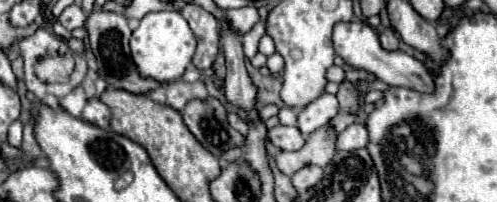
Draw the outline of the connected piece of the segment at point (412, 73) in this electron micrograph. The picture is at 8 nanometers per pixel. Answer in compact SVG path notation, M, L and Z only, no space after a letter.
M353 19L349 23L337 23L335 25L333 45L335 45L335 53L339 57L343 57L343 61L349 67L365 69L365 71L373 73L377 79L391 85L391 87L411 87L411 89L417 89L421 93L431 93L433 91L433 77L419 59L415 59L415 57L411 57L403 51L385 51L379 43L377 33L369 25L357 21L357 19Z

